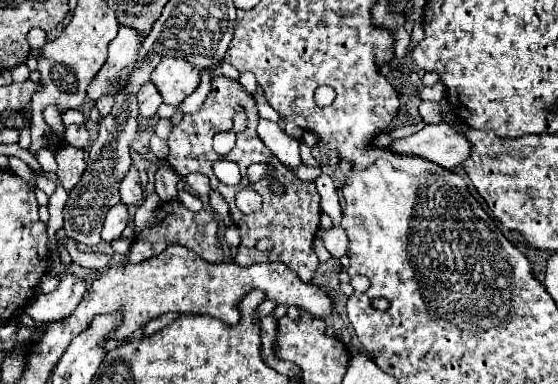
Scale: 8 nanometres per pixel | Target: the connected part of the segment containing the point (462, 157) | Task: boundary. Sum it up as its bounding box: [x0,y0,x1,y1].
[392,117,472,169]

